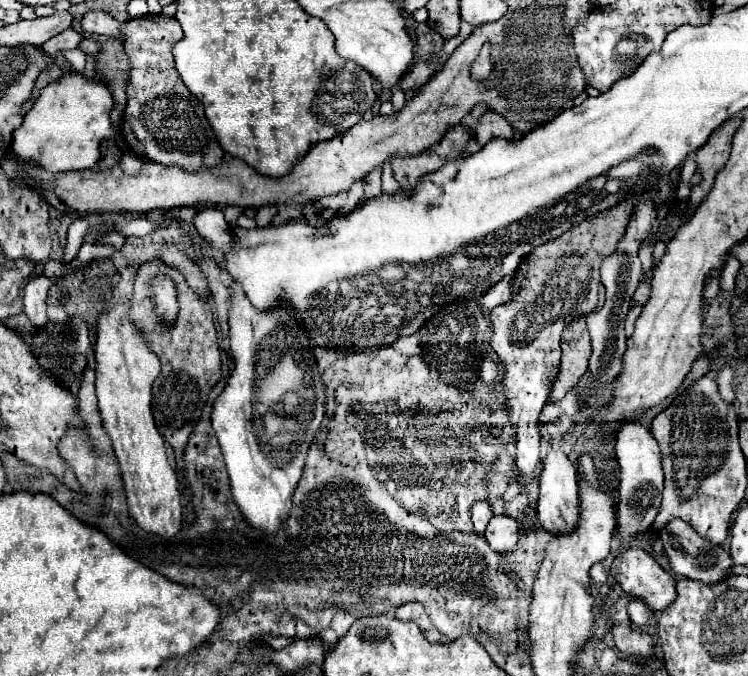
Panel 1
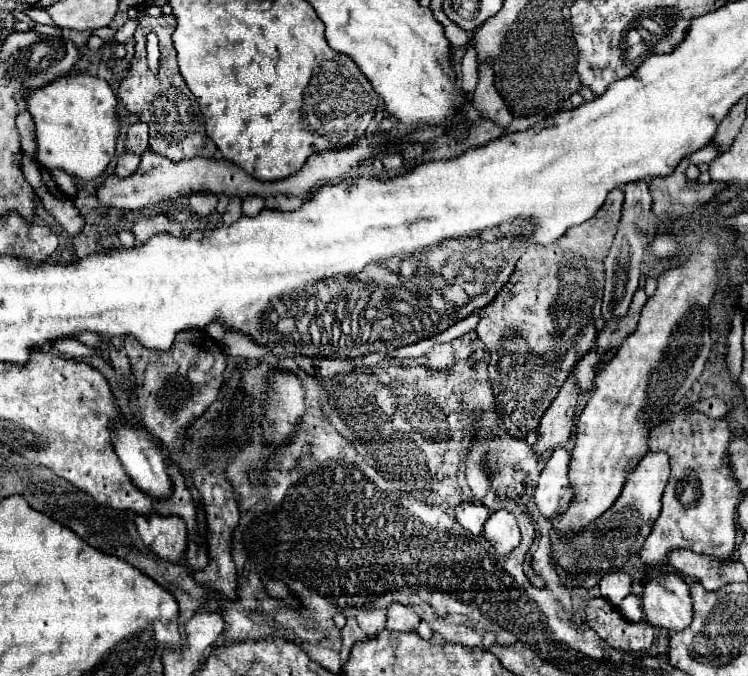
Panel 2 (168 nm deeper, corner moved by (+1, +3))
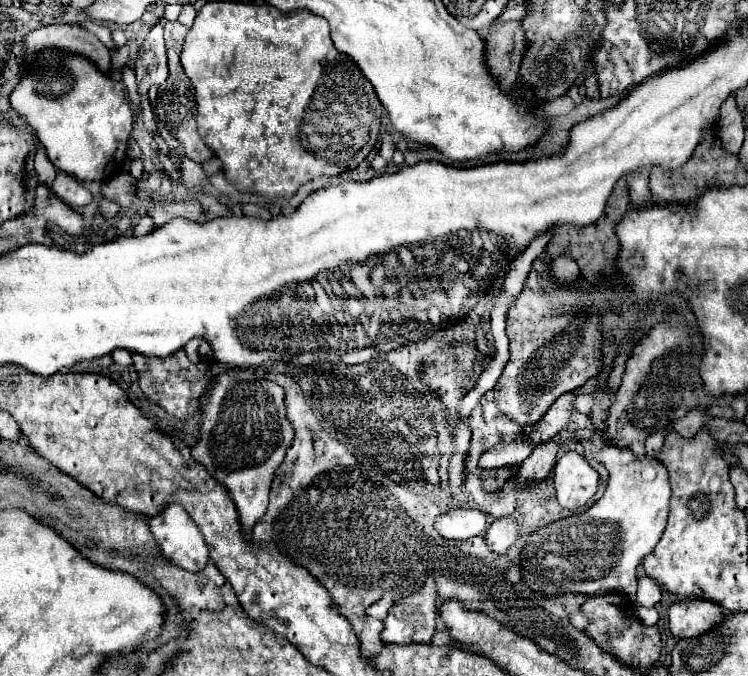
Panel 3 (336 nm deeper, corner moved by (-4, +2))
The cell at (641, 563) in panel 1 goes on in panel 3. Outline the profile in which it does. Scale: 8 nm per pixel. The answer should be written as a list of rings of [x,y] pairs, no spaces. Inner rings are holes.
[[[683,599],[669,605],[669,631],[673,637],[695,637],[723,619],[721,607],[707,599]]]

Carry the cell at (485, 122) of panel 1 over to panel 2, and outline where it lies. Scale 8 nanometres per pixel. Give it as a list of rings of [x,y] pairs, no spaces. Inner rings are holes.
[[[484,60],[480,62],[478,66],[478,84],[476,84],[476,90],[474,90],[474,108],[498,122],[500,126],[508,126],[512,122],[512,114],[508,110],[508,106],[502,102],[502,96],[498,94],[498,90],[494,88],[494,68],[492,68],[492,62],[490,60]]]

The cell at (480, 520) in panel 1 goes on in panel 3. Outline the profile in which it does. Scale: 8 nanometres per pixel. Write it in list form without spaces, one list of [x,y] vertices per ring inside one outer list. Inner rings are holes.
[[[455,509],[441,515],[435,527],[445,539],[469,539],[485,533],[487,517],[487,513],[477,509]]]

